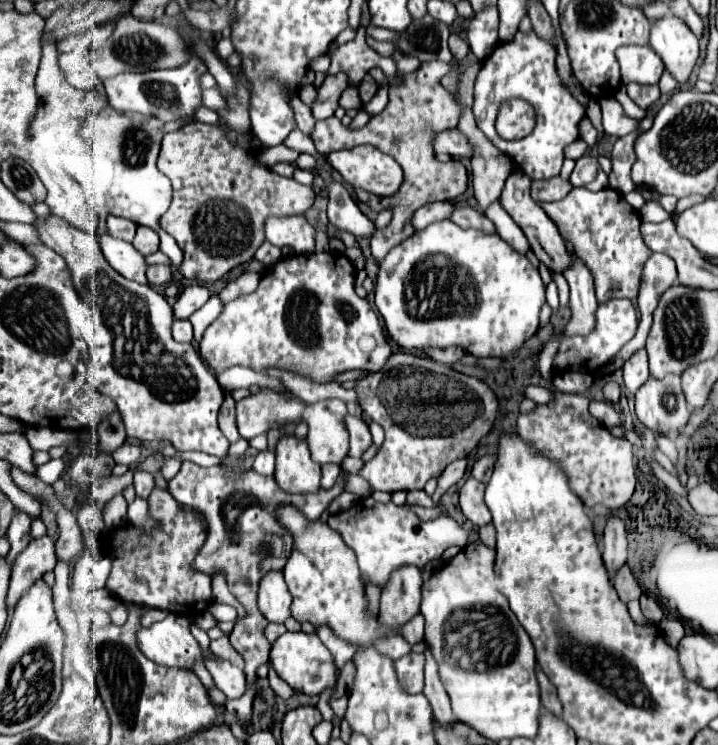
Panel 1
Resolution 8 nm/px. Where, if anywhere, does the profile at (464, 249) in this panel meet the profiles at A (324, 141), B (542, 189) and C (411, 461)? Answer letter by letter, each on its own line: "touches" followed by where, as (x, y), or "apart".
A: touches (394, 247)
B: apart
C: touches (413, 351)

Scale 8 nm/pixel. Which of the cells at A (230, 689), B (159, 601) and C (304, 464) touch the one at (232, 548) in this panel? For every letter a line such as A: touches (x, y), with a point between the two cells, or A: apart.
A: touches (246, 686)
B: touches (206, 530)
C: touches (290, 491)

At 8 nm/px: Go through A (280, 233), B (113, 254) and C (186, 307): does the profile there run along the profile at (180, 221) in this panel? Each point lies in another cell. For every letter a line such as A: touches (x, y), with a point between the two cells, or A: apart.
A: touches (278, 216)
B: apart
C: touches (196, 282)

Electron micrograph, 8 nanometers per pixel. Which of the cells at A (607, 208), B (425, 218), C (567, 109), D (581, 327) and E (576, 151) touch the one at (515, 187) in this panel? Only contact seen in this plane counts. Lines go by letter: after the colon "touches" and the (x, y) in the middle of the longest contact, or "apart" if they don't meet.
A: touches (557, 228)
B: apart
C: touches (525, 173)
D: touches (570, 265)
E: apart

